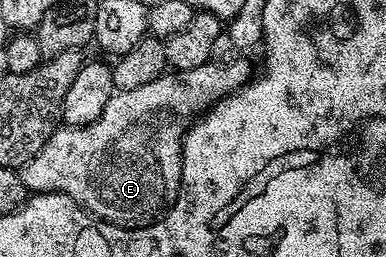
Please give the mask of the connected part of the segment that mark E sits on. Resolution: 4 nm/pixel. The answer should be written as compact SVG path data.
M232 61L229 65L216 64L209 63L172 75L176 77L165 75L154 79L154 83L146 83L146 87L134 87L134 91L113 92L110 103L106 103L102 115L98 115L94 123L57 128L42 151L38 151L38 155L34 155L34 159L30 159L30 163L19 170L22 183L33 194L54 192L66 195L93 217L109 221L112 225L142 229L153 224L176 200L176 192L180 189L184 134L188 132L194 119L253 80L254 72L252 73L252 65L248 61Z

